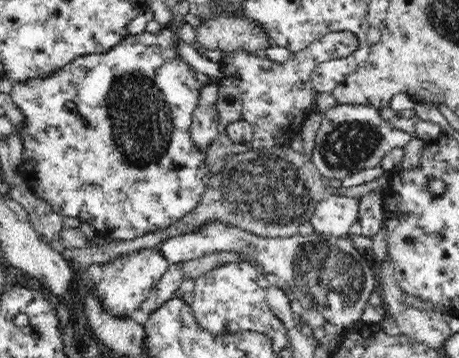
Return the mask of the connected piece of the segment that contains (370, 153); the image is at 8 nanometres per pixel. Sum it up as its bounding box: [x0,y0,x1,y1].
[312,104,416,180]

